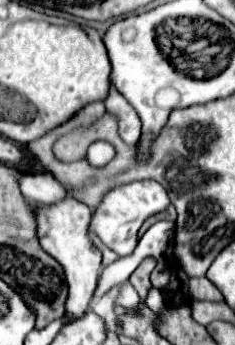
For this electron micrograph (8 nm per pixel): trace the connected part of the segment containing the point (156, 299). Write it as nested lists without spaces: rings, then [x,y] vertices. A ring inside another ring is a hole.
[[[155,287],[149,289],[145,303],[147,303],[147,307],[157,315],[160,315],[161,311],[166,306],[159,289],[155,289]]]

